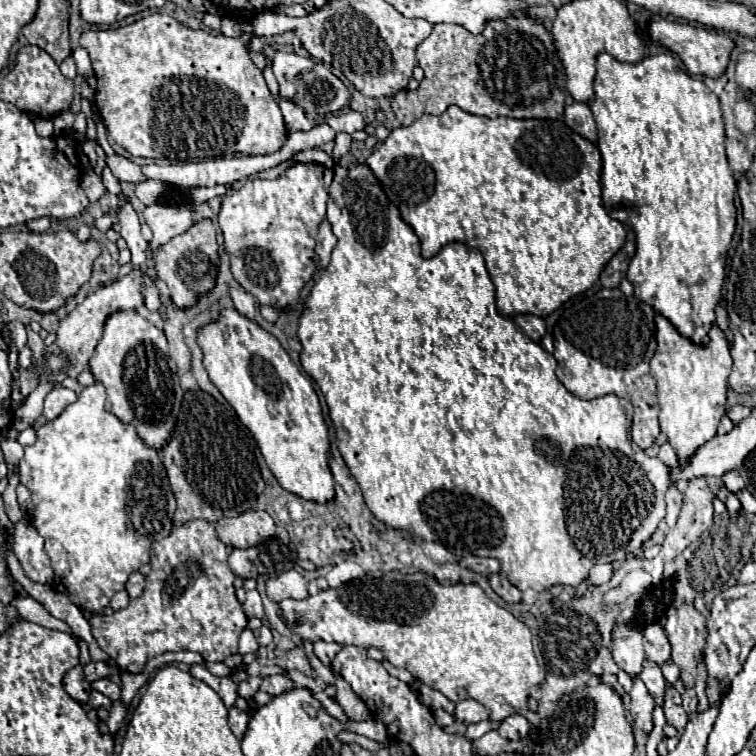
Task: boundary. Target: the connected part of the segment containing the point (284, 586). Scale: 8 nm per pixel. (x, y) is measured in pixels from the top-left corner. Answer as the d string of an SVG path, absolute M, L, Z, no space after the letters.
M290 569L280 573L278 577L270 577L266 581L266 593L276 603L284 599L306 599L308 597L306 585L308 585L306 579L298 571Z

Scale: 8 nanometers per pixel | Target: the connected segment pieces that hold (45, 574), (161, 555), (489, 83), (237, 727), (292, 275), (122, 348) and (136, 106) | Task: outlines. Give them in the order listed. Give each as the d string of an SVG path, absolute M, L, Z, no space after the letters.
M22 519L14 529L14 545L12 545L24 575L34 583L50 583L54 573L50 569L50 559L44 551L44 541L30 521Z
M186 521L184 525L174 527L166 539L152 545L152 571L146 577L144 593L138 599L130 599L126 609L114 611L112 615L94 613L88 619L100 649L128 673L142 673L152 657L166 651L194 651L200 653L204 661L224 661L234 655L238 651L238 637L246 629L248 617L234 593L236 577L228 567L228 553L230 549L218 539L214 523L210 521Z
M508 17L506 21L490 21L486 25L486 29L480 33L480 35L472 35L470 31L462 29L460 25L452 25L452 23L438 23L434 25L432 33L418 45L418 51L416 51L416 57L418 57L418 65L424 69L426 77L424 81L420 83L420 87L414 91L400 91L392 97L392 109L398 117L398 121L402 125L412 125L420 115L424 113L430 113L430 115L442 115L450 105L458 105L462 111L468 111L468 113L474 113L474 115L484 115L484 117L500 117L500 115L506 115L506 117L514 117L514 119L560 119L562 113L564 113L564 99L566 99L566 87L564 87L564 71L562 71L562 63L558 59L558 53L556 53L556 47L554 47L554 41L552 41L552 35L546 31L546 27L532 19L532 17Z
M230 707L228 721L230 721L230 729L232 729L232 733L234 733L238 739L242 739L244 733L246 733L250 715L248 715L246 711L240 711L240 709L236 709L236 707Z
M296 163L278 179L246 181L242 189L230 191L222 199L218 223L224 233L224 247L230 255L232 275L248 293L252 293L258 299L260 305L270 305L280 311L296 309L302 287L318 271L318 257L314 253L316 233L318 225L326 217L326 203L328 203L324 171L326 167L318 163Z
M122 311L108 317L104 337L90 357L90 371L106 387L106 409L122 423L134 425L138 437L154 449L162 449L174 431L180 407L182 387L176 375L176 363L168 355L166 335L136 311Z
M152 13L132 25L106 31L84 31L80 47L90 55L96 73L96 107L106 123L110 137L134 157L150 159L206 159L228 153L270 155L276 153L286 137L286 125L276 99L270 95L262 71L252 63L248 47L252 33L226 37L206 31L192 31L170 15Z

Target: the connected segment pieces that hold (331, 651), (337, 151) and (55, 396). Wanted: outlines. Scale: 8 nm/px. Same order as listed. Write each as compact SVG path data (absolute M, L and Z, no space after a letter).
M326 641L314 643L314 653L316 653L316 657L318 657L326 667L330 667L330 661L332 661L334 655L338 653L338 649L340 649L338 643L326 643Z
M338 133L336 135L334 149L332 149L332 161L334 161L334 165L338 165L340 159L350 151L350 145L352 145L352 137L348 133Z
M56 385L48 395L46 395L46 401L44 401L44 417L48 421L56 419L70 403L76 401L76 393L72 389L64 389L60 385Z

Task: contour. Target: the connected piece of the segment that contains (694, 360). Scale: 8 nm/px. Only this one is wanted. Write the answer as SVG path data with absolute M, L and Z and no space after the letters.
M656 315L656 339L658 349L650 361L650 373L658 387L660 429L674 447L680 465L686 465L696 449L716 435L718 421L726 413L726 389L732 371L732 357L718 325L710 329L710 345L700 347L686 341L662 315Z

